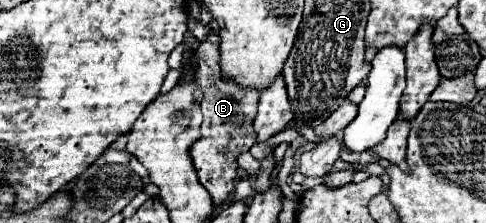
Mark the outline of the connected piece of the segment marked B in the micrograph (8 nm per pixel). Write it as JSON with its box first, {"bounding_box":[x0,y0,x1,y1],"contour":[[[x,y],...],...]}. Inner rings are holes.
{"bounding_box":[189,29,259,207],"contour":[[[209,29],[209,35],[199,41],[193,51],[193,83],[197,83],[203,91],[203,125],[201,139],[197,139],[189,155],[197,169],[201,185],[211,193],[215,207],[225,203],[225,199],[233,193],[235,177],[237,177],[237,157],[251,149],[257,143],[257,133],[253,129],[253,119],[257,113],[259,91],[253,87],[241,87],[231,79],[223,79],[221,75],[221,55],[219,55],[221,37],[215,29]]]}

